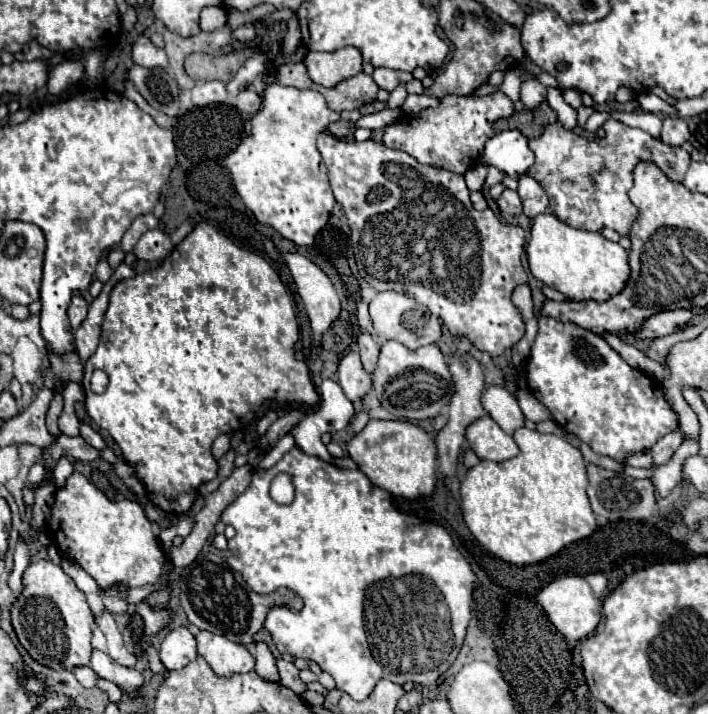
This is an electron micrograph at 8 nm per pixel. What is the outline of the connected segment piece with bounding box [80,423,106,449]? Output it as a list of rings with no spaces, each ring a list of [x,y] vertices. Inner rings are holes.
[[[82,423],[80,425],[80,435],[82,435],[82,439],[88,443],[88,445],[92,445],[92,447],[96,447],[96,449],[104,449],[106,447],[106,441],[100,437],[100,433],[96,433],[90,425],[86,425],[86,423]]]

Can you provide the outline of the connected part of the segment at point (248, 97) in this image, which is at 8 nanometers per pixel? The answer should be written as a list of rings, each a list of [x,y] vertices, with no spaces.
[[[250,89],[240,91],[238,97],[236,97],[236,107],[238,107],[238,111],[248,113],[248,115],[258,113],[260,103],[262,103],[262,99],[258,97],[258,93],[254,93],[254,91],[250,91]]]

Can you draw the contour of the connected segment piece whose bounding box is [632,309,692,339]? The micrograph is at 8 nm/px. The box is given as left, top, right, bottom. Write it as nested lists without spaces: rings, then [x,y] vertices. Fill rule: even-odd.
[[[680,309],[680,311],[662,311],[656,313],[652,317],[648,317],[640,331],[634,331],[632,337],[636,339],[656,339],[656,337],[664,337],[680,327],[684,327],[686,321],[692,319],[692,313],[688,309]]]

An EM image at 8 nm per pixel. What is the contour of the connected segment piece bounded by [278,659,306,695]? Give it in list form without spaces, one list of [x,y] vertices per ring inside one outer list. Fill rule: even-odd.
[[[278,659],[278,671],[280,671],[280,683],[288,689],[294,689],[298,695],[306,691],[306,683],[300,679],[300,671],[294,667],[294,663]]]

